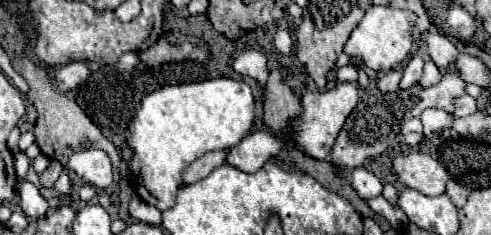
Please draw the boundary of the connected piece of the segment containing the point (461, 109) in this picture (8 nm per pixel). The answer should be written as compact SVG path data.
M459 95L459 97L455 97L453 99L453 105L455 105L455 111L453 111L453 115L455 117L463 117L463 115L471 115L471 113L475 113L475 99L473 97L469 97L469 95Z

